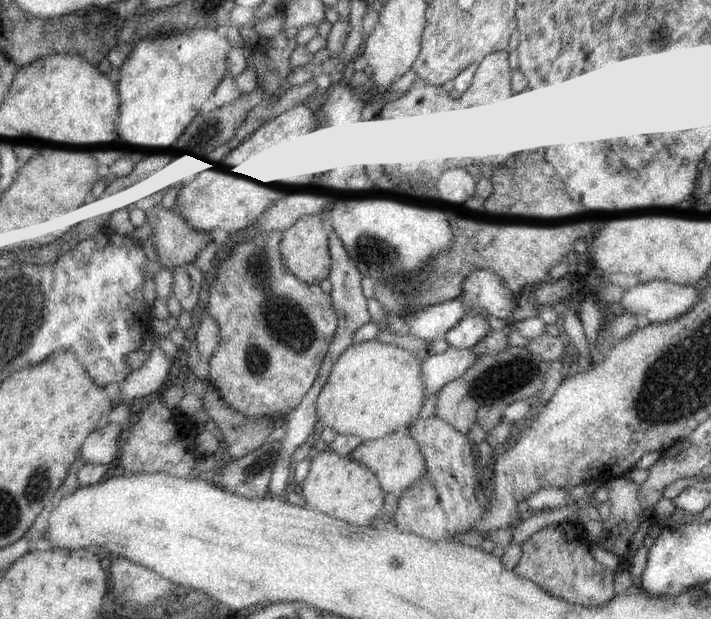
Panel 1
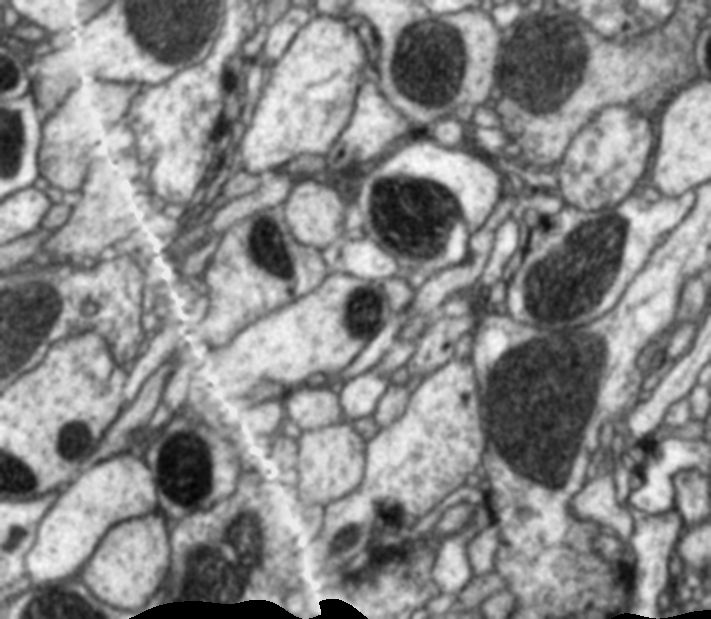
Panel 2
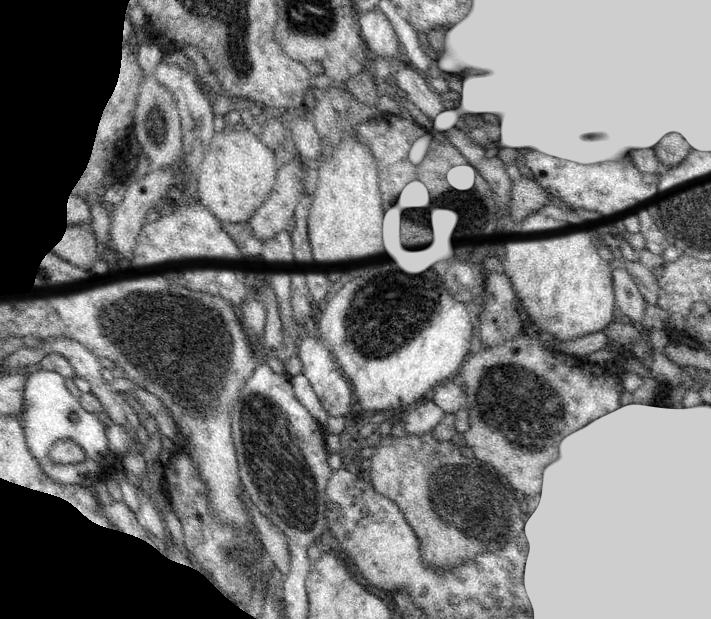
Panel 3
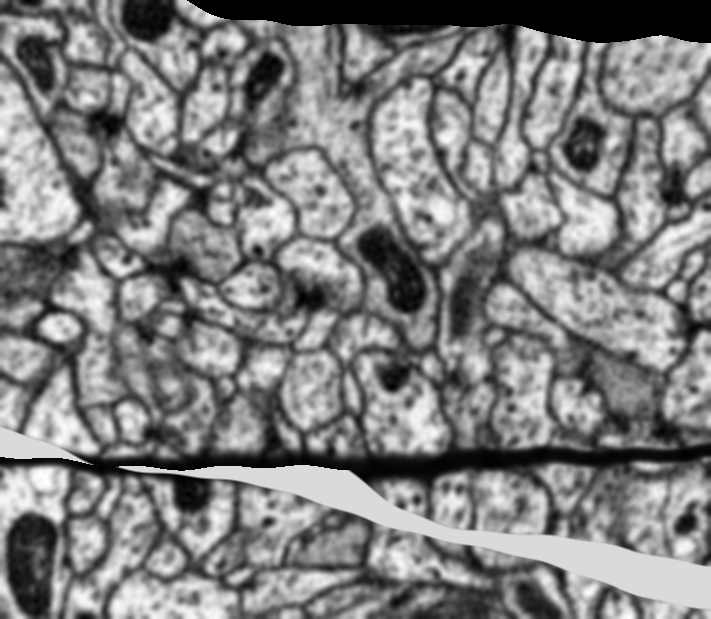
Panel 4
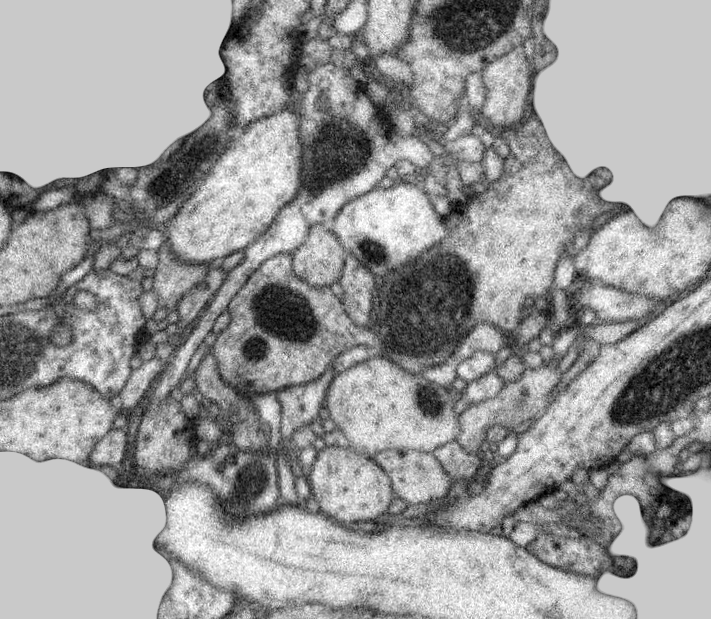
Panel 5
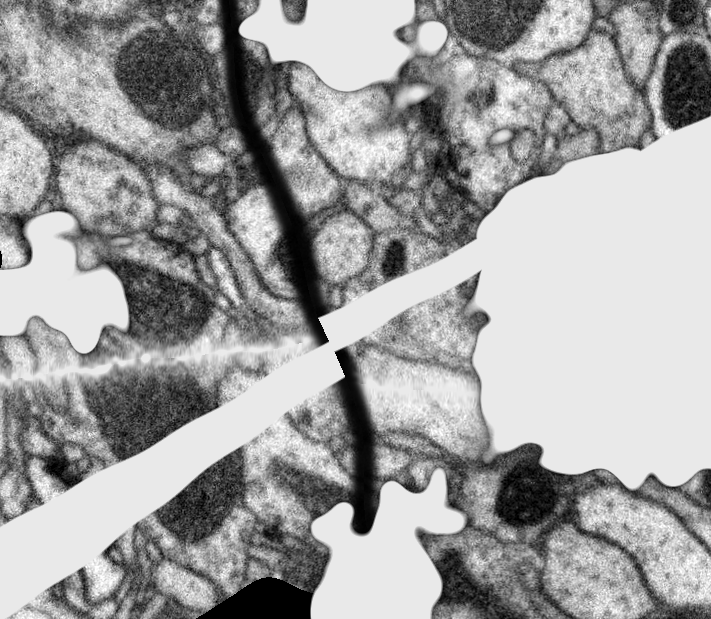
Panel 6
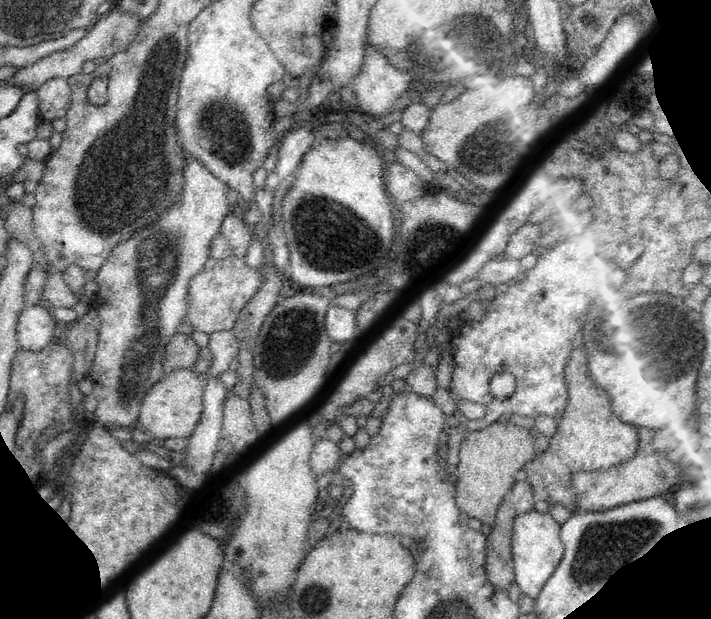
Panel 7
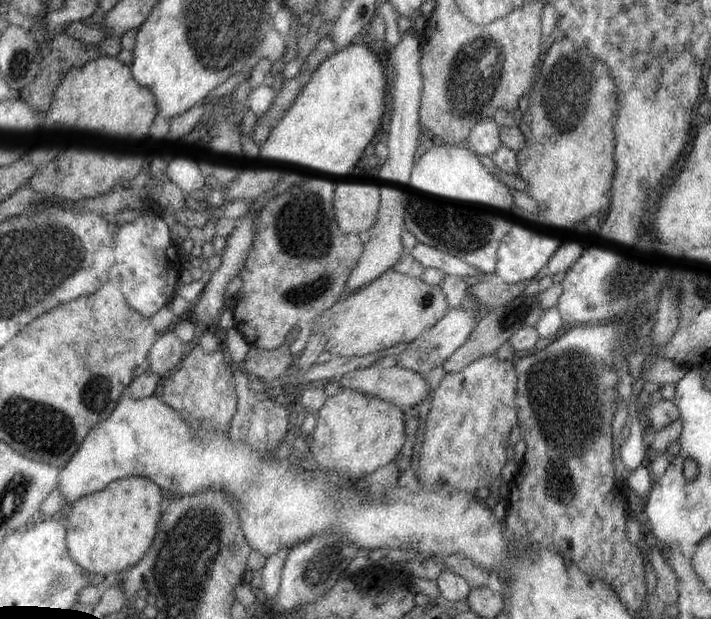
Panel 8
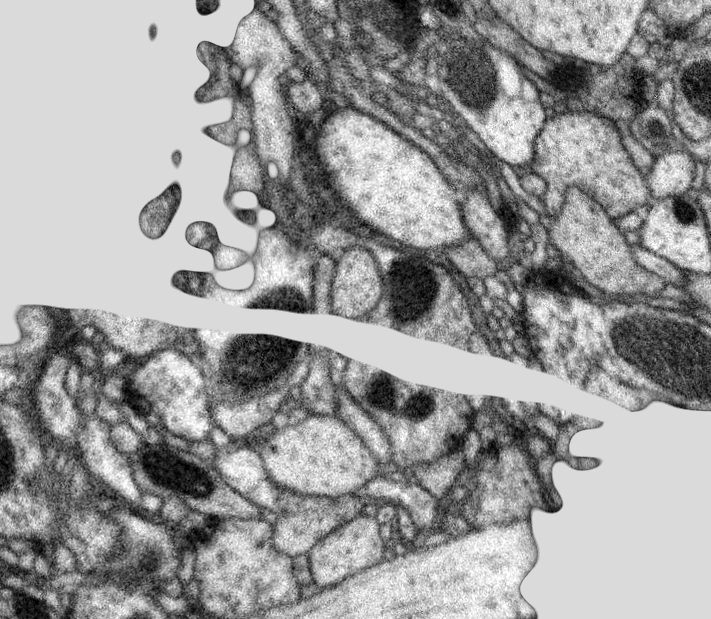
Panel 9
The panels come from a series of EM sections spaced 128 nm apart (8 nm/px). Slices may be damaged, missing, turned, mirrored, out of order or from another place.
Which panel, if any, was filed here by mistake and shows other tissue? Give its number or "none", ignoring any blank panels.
4

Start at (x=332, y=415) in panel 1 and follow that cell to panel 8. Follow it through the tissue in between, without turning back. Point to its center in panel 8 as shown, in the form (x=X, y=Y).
(x=391, y=310)

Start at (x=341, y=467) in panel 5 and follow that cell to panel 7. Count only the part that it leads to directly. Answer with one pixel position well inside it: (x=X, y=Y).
(x=172, y=408)

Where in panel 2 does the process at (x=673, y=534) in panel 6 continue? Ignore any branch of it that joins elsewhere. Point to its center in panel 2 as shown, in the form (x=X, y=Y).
(x=121, y=488)

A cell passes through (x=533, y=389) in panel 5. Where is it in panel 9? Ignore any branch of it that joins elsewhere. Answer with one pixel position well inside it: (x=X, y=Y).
(x=169, y=473)

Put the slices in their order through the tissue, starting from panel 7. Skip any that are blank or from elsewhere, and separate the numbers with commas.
7, 6, 2, 3, 8, 9, 1, 5

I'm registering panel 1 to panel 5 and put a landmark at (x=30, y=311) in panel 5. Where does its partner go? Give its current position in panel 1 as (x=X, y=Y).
(x=23, y=263)

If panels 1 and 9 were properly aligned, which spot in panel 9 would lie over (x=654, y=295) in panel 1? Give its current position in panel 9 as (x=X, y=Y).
(x=12, y=369)

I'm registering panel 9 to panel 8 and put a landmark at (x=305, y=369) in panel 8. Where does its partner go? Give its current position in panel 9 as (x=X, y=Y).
(x=398, y=491)

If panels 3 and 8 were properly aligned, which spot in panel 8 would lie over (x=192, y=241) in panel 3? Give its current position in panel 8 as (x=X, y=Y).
(x=434, y=447)

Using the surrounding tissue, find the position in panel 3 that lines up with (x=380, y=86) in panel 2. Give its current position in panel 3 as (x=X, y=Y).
(x=521, y=350)

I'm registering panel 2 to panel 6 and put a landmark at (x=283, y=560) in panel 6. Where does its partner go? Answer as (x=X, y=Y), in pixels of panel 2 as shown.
(x=465, y=508)

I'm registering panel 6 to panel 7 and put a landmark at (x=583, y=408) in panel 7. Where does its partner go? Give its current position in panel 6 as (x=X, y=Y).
(x=554, y=70)

